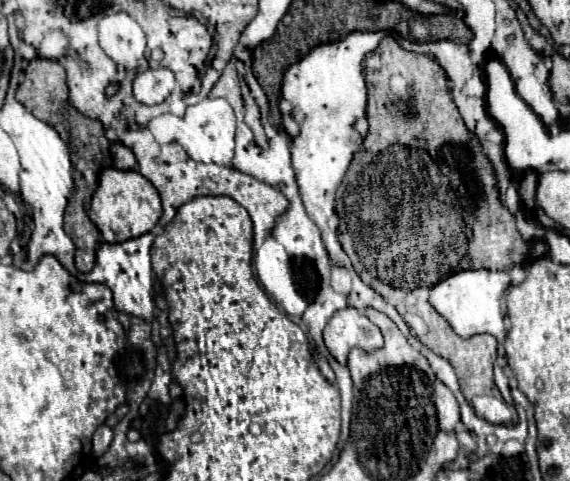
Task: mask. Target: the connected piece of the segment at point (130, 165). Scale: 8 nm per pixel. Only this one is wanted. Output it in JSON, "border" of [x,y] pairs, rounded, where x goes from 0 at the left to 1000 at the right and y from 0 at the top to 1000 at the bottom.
{"border":[[[211,293],[196,297],[193,318],[196,318],[196,331],[200,331],[200,347],[218,351],[218,356],[221,351],[239,351],[239,326],[235,326],[235,318],[221,301],[214,301]]]}

